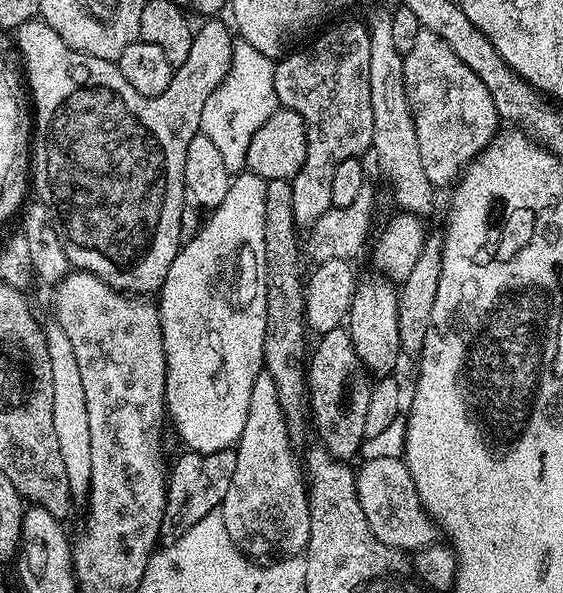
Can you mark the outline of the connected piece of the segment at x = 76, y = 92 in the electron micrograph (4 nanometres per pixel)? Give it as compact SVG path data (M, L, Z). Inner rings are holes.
M41 18L24 22L16 30L18 52L22 55L20 64L24 69L24 80L28 85L29 95L32 97L33 191L38 191L37 199L44 206L48 206L48 210L52 214L54 225L58 227L58 233L62 239L64 254L68 254L68 262L71 269L96 274L96 278L100 278L100 282L112 286L117 292L125 292L127 294L157 293L168 274L168 266L172 266L176 254L181 250L184 243L180 234L180 218L182 217L184 206L188 203L188 193L186 191L186 183L184 182L184 154L188 150L188 142L192 142L192 138L199 135L202 126L204 102L208 102L212 92L218 91L223 78L228 74L235 42L231 29L229 27L226 29L218 21L218 18L207 19L203 24L206 25L202 29L200 27L197 29L192 42L192 54L188 54L188 62L175 67L172 86L168 86L168 90L164 90L164 94L159 96L136 94L136 90L132 90L132 86L128 86L128 82L124 79L124 74L120 74L115 61L89 56L83 52L77 52L75 48L70 48L68 42L64 42L64 38L60 38L60 34L56 34L56 30L52 30L52 26L48 26L46 21Z

